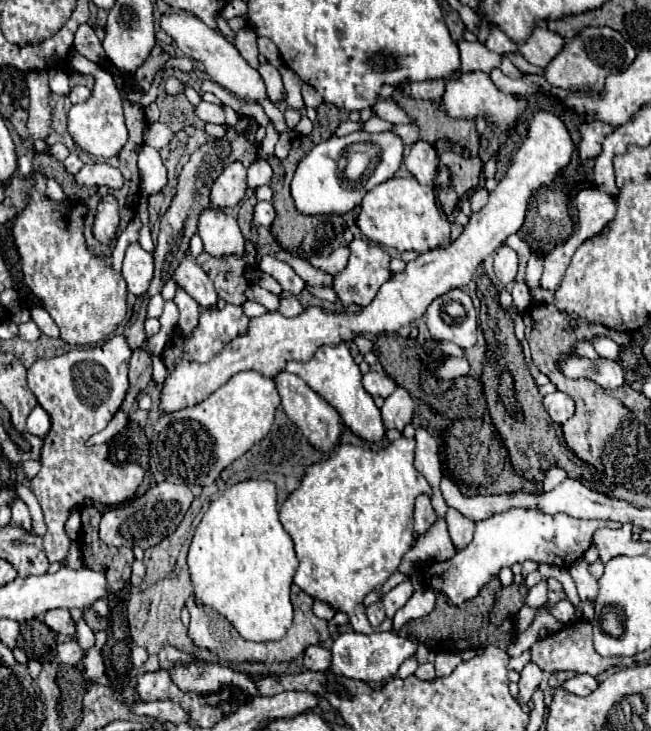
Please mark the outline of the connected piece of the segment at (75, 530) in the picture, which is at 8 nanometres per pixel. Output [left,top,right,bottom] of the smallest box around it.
[66,509,80,541]

